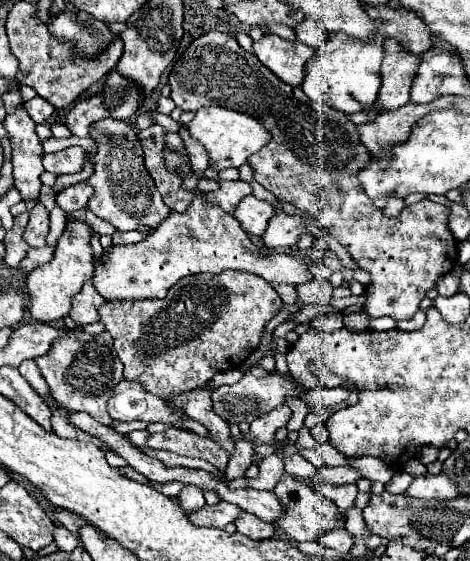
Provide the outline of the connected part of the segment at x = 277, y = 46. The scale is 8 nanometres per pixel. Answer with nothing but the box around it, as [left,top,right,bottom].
[253,34,315,86]

